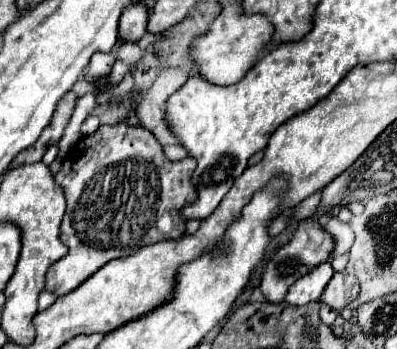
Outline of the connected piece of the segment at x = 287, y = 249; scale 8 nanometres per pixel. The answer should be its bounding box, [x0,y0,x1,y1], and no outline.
[261,220,333,304]

